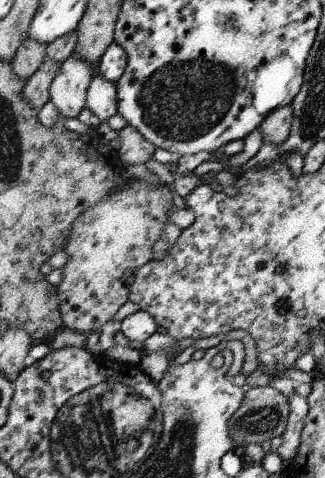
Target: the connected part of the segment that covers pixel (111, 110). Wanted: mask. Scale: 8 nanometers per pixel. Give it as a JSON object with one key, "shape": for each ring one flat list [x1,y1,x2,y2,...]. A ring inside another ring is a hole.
{"shape":[[101,75,93,77,93,83,88,89,86,107,99,117,101,122,117,115,116,84,103,79]]}

